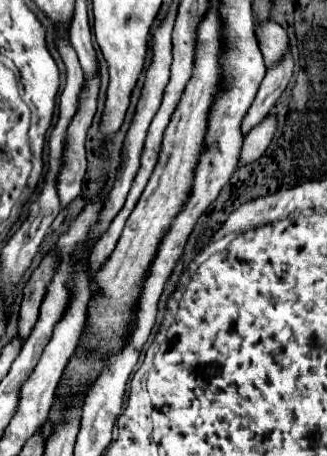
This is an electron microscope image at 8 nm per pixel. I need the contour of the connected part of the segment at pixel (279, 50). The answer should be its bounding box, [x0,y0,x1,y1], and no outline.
[255,21,289,67]

